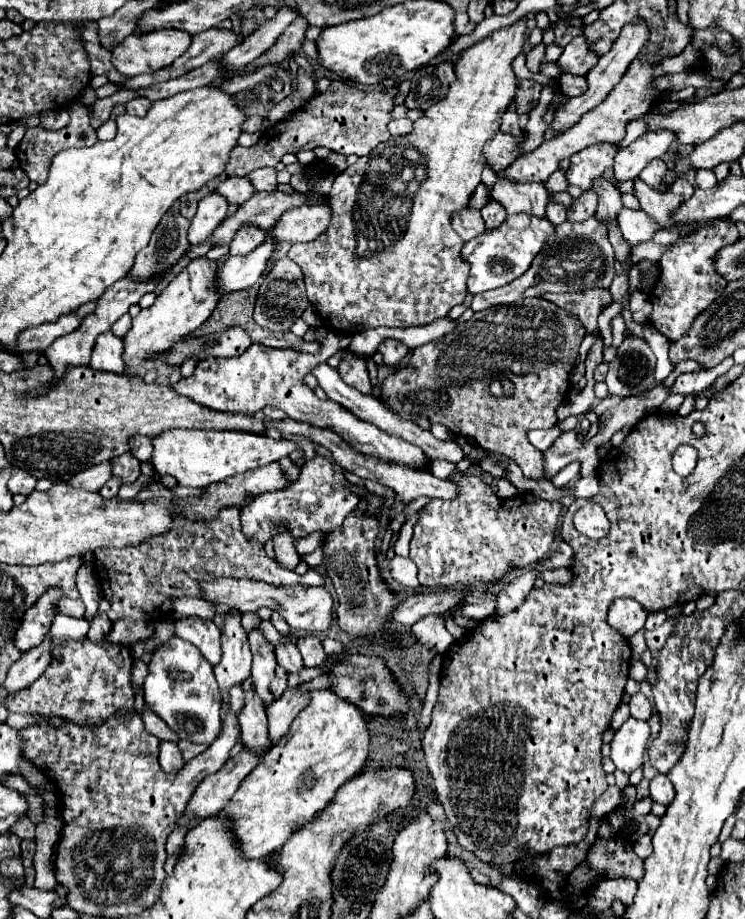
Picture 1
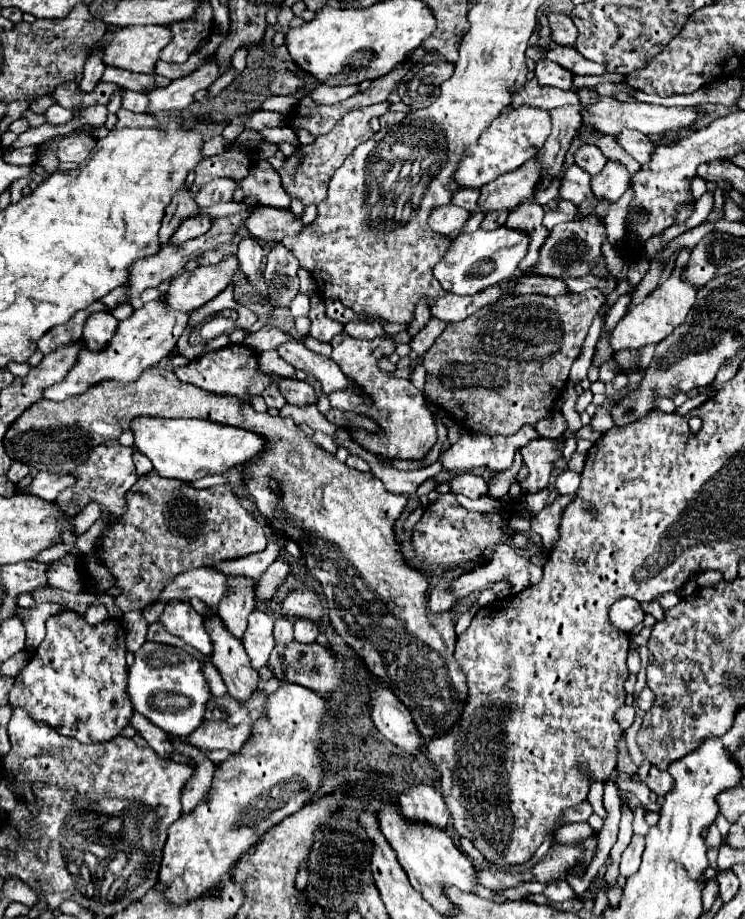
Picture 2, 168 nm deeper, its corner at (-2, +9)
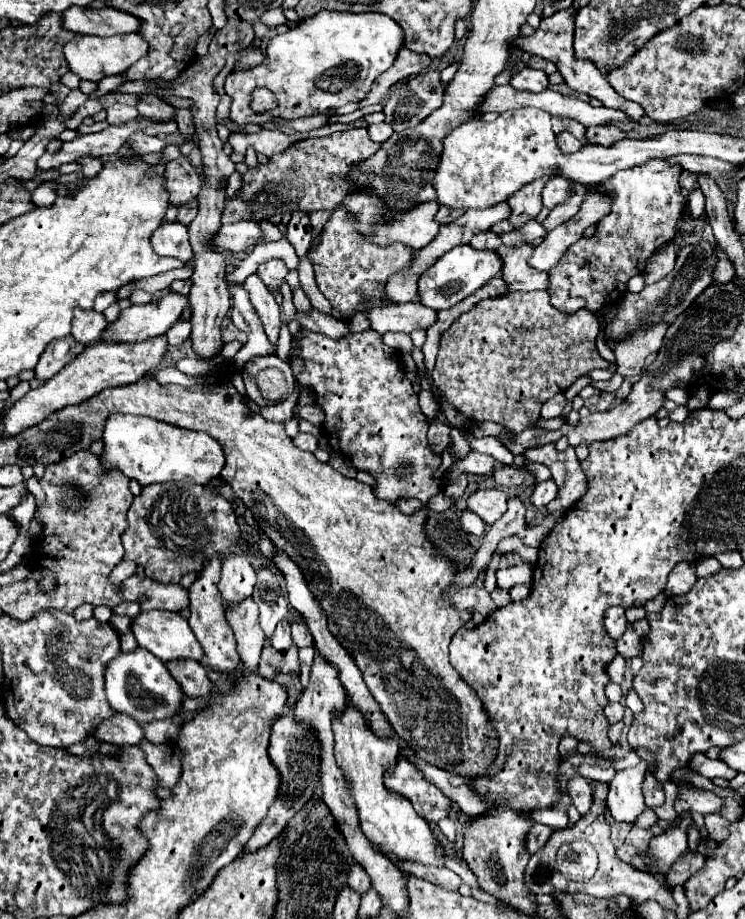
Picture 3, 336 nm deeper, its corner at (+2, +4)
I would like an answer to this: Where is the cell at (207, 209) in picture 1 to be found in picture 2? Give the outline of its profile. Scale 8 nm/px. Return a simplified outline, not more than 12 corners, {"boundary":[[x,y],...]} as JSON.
{"boundary":[[210,218],[184,220],[168,244],[180,246],[186,240],[206,234]]}

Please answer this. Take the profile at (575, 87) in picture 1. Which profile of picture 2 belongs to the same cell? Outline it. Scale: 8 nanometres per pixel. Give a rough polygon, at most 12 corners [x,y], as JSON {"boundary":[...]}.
{"boundary":[[550,60],[534,68],[540,86],[572,88],[572,76]]}

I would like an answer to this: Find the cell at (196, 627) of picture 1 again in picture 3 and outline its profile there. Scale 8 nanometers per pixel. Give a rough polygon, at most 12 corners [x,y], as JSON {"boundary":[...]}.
{"boundary":[[174,611],[140,613],[140,647],[162,661],[204,657],[188,621]]}

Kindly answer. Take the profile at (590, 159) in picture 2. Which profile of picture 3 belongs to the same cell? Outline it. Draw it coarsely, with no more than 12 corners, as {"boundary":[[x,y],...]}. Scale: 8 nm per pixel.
{"boundary":[[572,133],[558,135],[562,153],[570,155],[582,149],[582,143]]}

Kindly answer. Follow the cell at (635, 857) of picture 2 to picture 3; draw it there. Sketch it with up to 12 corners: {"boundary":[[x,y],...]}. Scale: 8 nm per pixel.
{"boundary":[[632,827],[626,845],[636,849],[648,847],[652,833],[642,827]]}

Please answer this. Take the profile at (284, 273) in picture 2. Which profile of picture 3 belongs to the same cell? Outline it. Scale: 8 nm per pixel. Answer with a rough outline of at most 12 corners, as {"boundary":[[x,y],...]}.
{"boundary":[[280,259],[262,263],[256,273],[270,289],[286,283],[288,267]]}

